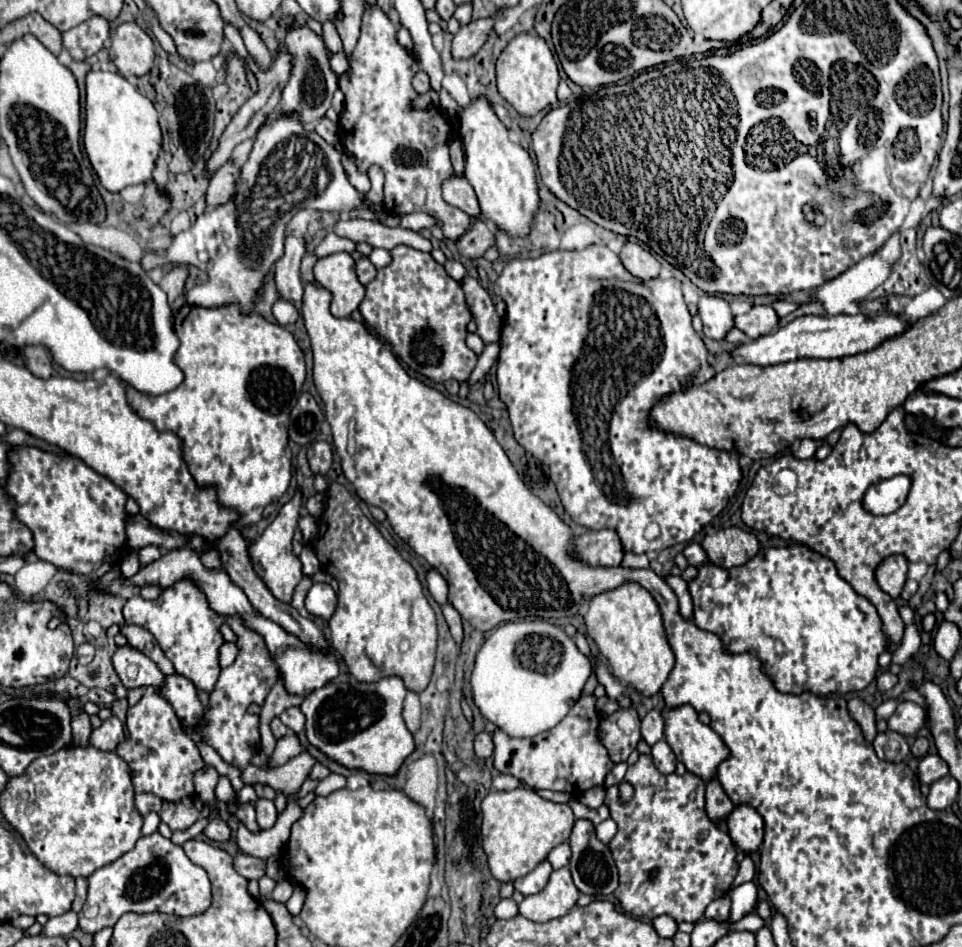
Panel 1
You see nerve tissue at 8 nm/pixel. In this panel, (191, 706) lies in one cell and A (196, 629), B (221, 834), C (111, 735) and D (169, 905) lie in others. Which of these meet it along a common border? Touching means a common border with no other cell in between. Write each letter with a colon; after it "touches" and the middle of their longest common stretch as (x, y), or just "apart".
A: touches (187, 679)
B: apart
C: apart
D: apart

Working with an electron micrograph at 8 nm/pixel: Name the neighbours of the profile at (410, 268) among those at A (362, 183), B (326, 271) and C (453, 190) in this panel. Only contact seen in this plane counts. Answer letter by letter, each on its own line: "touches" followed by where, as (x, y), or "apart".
A: apart
B: touches (363, 297)
C: apart

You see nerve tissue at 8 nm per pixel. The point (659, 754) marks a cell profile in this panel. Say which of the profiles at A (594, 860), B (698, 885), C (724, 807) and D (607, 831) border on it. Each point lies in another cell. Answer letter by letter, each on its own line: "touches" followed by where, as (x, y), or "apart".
A: apart
B: touches (657, 768)
C: apart
D: apart

